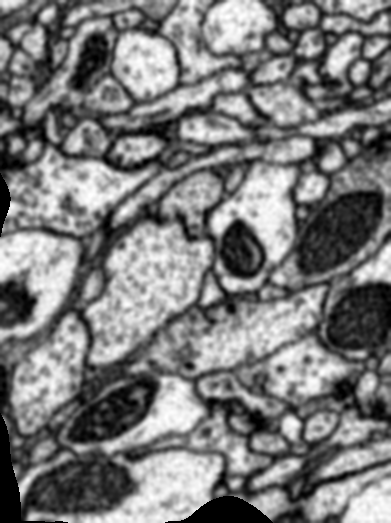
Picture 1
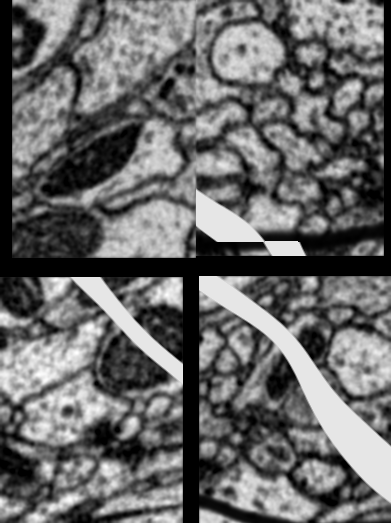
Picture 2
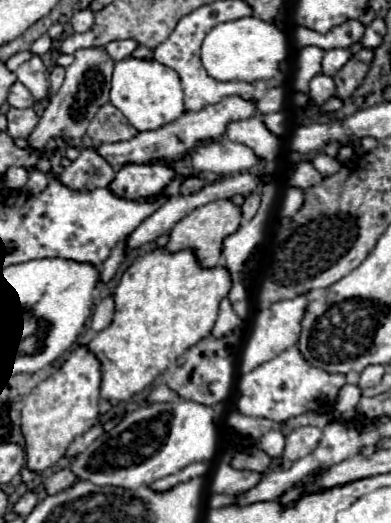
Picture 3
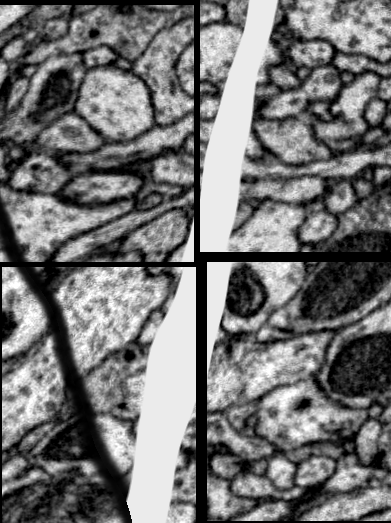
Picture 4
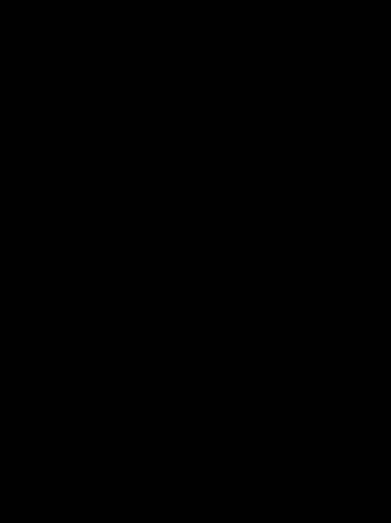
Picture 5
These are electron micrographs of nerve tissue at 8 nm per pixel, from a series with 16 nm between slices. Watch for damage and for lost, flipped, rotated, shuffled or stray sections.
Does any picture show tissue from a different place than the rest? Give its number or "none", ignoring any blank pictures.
none

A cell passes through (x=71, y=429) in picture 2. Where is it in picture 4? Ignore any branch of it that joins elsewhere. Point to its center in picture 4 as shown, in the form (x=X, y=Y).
(x=293, y=417)

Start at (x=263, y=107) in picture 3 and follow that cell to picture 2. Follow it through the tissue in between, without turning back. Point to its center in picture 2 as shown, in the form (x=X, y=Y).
(x=280, y=108)

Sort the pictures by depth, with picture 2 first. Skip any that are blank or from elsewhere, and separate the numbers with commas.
2, 3, 1, 4

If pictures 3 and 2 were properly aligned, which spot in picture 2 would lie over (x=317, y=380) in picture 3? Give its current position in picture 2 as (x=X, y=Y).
(x=103, y=407)

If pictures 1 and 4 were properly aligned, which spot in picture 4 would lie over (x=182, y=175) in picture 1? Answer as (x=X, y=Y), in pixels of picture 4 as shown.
(x=153, y=216)

